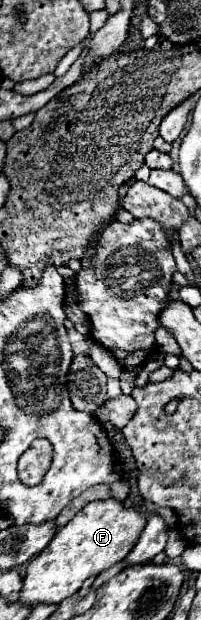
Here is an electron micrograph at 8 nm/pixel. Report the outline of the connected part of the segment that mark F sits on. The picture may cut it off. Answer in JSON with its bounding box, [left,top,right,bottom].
[20,498,146,604]

